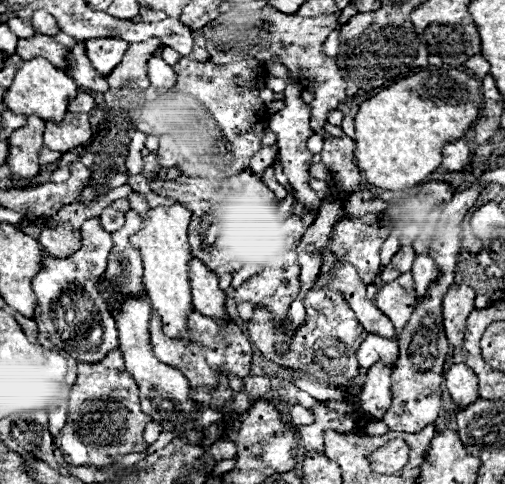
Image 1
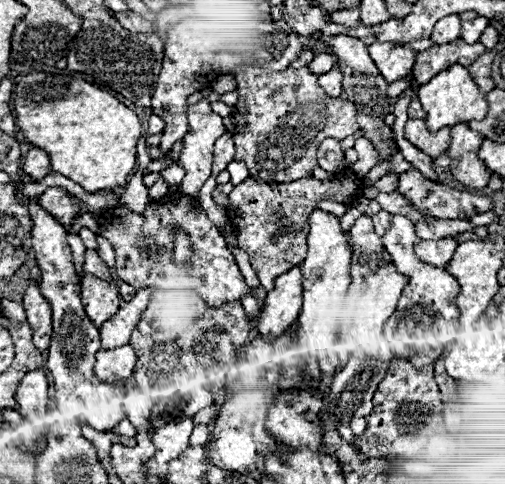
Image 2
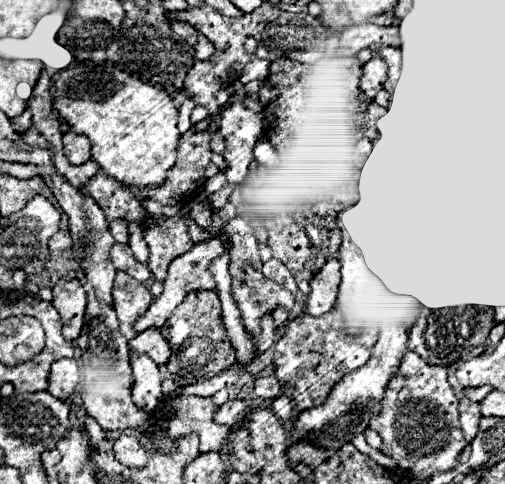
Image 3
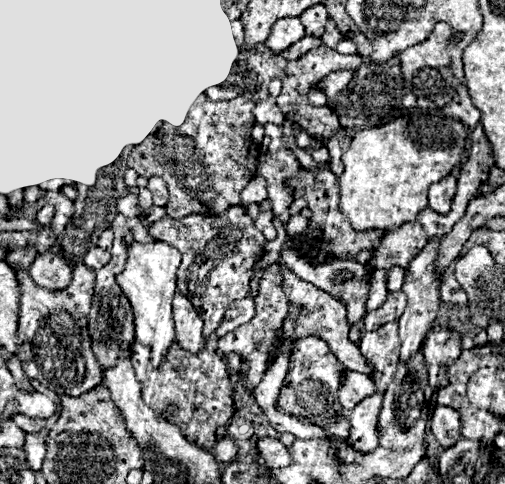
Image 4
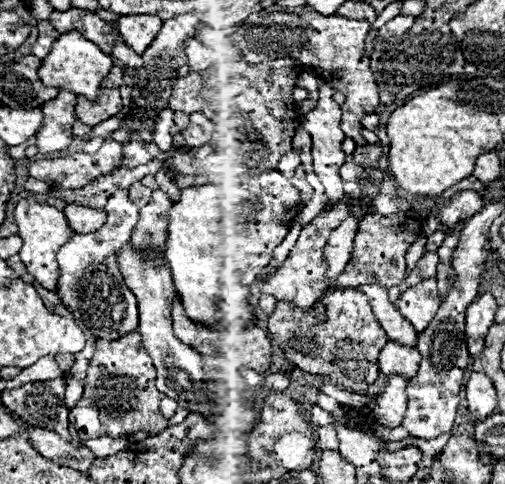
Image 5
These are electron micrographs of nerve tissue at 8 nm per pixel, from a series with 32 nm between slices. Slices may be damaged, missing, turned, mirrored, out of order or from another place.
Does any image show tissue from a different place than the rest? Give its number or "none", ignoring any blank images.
none

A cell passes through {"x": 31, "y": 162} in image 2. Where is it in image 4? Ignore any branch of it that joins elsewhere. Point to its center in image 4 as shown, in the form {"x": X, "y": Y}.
{"x": 440, "y": 194}

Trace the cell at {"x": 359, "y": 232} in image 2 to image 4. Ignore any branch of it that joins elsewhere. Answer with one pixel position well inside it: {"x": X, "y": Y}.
{"x": 110, "y": 324}

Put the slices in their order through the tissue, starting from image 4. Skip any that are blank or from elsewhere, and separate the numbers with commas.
4, 3, 1, 5, 2

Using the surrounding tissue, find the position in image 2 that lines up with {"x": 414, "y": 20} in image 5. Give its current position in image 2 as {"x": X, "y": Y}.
{"x": 119, "y": 18}

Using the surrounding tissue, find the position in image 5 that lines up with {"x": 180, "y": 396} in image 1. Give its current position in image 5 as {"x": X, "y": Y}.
{"x": 197, "y": 375}

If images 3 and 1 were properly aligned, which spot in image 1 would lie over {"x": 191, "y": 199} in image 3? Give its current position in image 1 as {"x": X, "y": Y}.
{"x": 338, "y": 200}

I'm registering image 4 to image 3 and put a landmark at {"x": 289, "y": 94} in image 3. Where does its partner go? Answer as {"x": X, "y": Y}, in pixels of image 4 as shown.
{"x": 233, "y": 135}

